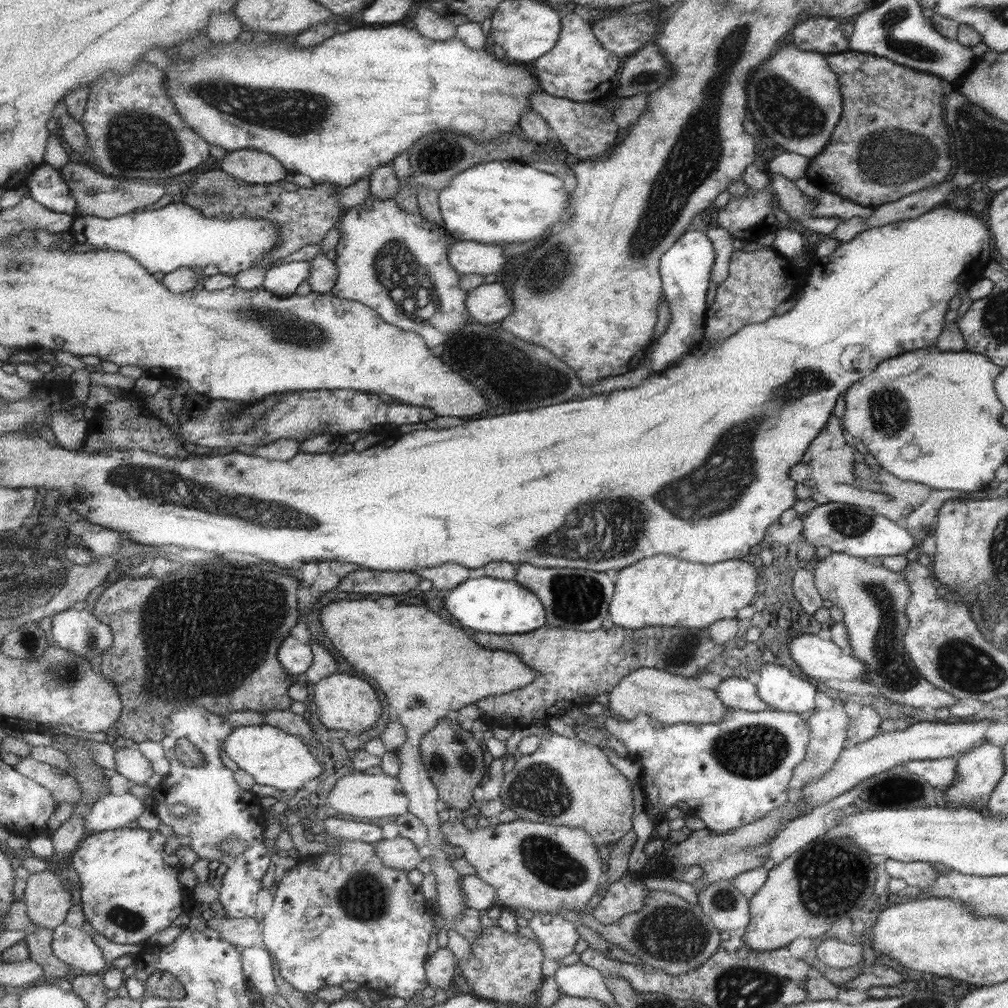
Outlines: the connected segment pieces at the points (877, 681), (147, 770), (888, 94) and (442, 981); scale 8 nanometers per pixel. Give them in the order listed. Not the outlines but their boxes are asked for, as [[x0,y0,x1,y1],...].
[[813,553,957,709],[116,748,156,785],[806,51,954,207],[426,947,459,990]]

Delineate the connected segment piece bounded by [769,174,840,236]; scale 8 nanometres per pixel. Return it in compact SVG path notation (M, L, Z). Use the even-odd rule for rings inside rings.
M769 174L769 180L769 189L777 198L779 208L803 228L827 236L839 224L840 219L835 216L812 215L814 200L805 196L793 181L778 174Z

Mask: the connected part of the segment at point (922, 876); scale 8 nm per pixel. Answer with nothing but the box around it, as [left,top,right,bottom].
[884,860,936,890]

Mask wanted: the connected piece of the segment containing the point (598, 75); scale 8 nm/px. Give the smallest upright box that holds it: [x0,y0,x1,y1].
[533,13,622,102]

